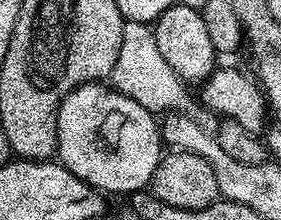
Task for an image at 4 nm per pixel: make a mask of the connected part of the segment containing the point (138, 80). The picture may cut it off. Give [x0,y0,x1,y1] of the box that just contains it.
[112,20,189,114]

